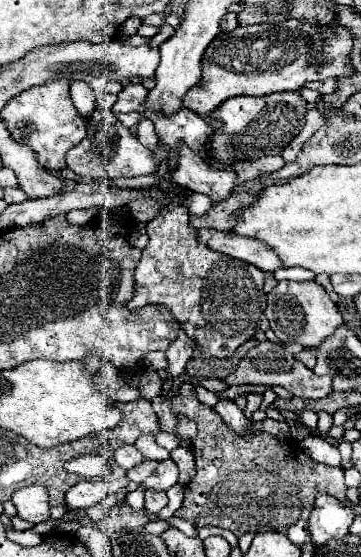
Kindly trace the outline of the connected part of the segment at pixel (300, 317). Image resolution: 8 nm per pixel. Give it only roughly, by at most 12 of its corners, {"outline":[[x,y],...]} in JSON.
{"outline":[[282,280],[266,316],[282,344],[316,350],[344,324],[318,282]]}

